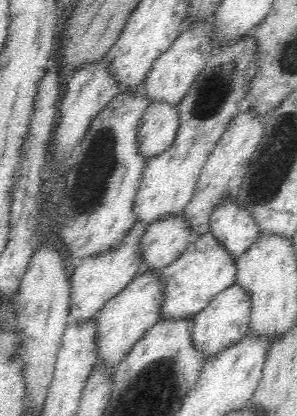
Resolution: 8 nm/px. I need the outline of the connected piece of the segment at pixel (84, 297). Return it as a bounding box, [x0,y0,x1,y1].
[69,222,146,324]

